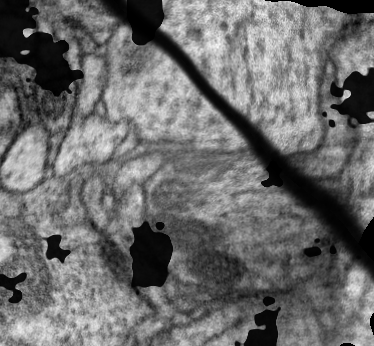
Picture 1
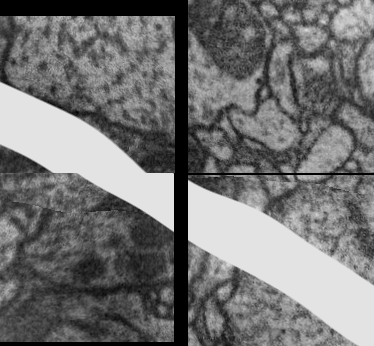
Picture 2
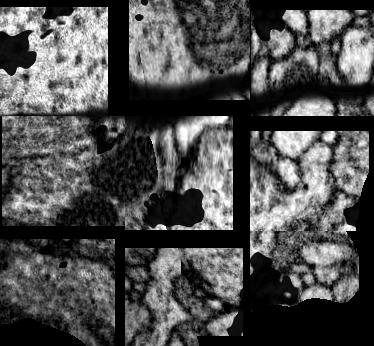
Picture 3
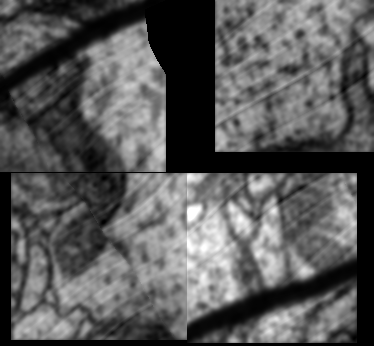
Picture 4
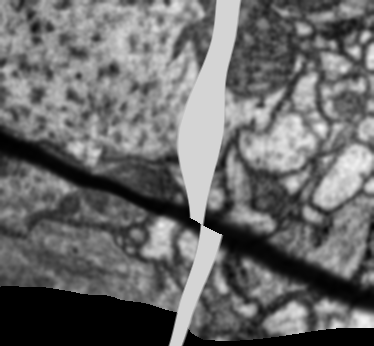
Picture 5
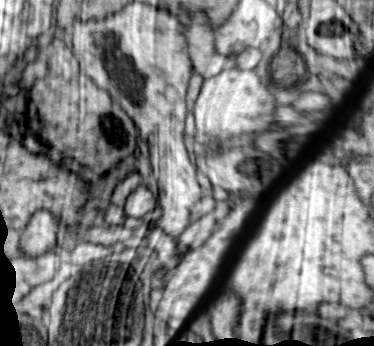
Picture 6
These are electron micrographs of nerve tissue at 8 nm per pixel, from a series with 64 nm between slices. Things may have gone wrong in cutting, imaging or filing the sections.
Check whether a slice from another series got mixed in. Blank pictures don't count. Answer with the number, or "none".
6

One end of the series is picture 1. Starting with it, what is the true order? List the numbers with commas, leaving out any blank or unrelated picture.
1, 4, 2, 5, 3

